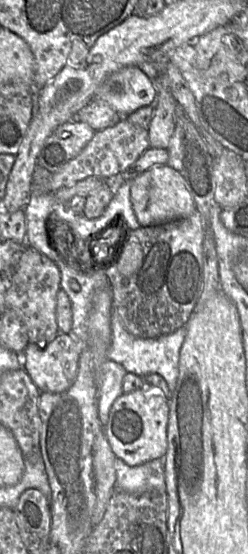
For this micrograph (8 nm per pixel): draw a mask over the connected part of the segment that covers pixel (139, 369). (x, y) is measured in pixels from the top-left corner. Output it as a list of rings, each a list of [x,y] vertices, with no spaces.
[[[117,315],[111,316],[112,340],[107,357],[122,365],[128,373],[144,377],[151,373],[160,374],[166,381],[171,392],[174,391],[179,374],[180,351],[186,336],[183,326],[171,334],[158,338],[138,338],[130,334]]]

